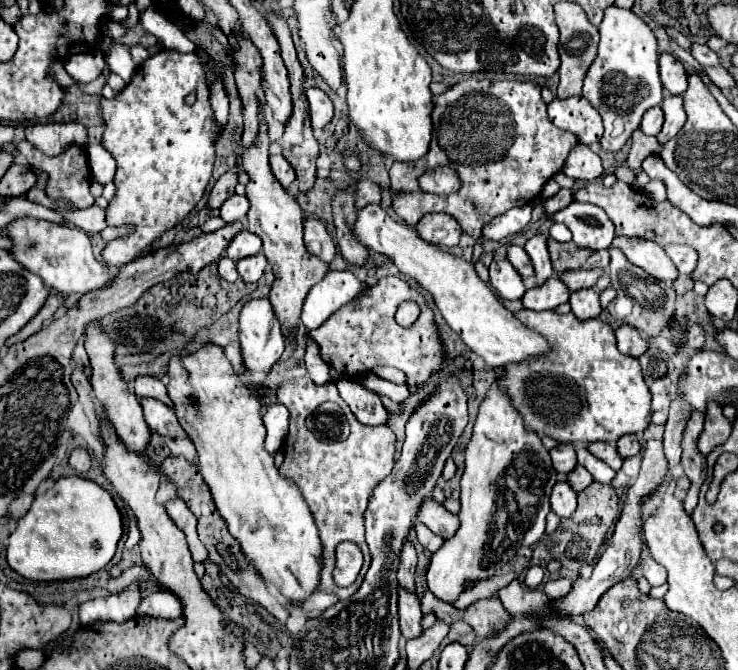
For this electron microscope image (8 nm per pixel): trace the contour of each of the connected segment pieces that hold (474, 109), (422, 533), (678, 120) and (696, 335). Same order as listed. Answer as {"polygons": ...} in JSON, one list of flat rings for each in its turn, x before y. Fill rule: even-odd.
{"polygons":[[[468,78,462,82,456,82,450,86,444,94,434,96,432,106,432,142,430,150,420,162,394,162,390,168,390,182,392,190,402,190,402,196,392,196,392,208,394,212,404,218,412,228,420,222,420,218,428,212,444,212,458,220,462,230,470,234,472,238,480,238,480,232,484,224,488,224,492,218,502,216,514,206,526,206,534,202,544,184,556,176,570,154,570,150,578,144,578,138,568,132,556,128,546,112,546,102,540,96,542,86,534,82,522,82,522,80,476,80],[448,154,454,154,454,160,448,158],[436,166,454,166,454,170,462,178,462,188,448,196,436,196,426,194,418,188,418,176,436,168]],[[416,524,414,528,416,528,416,534,418,534,420,544,422,544,426,550,436,552,436,550,442,546,444,538,442,538,442,536,436,536,436,534,434,534,430,528,426,528,424,524]],[[668,94,668,96,664,98,664,102,662,102,662,110,664,110,664,114,666,114,666,122,664,122,662,130,660,130,660,134,656,136,656,140,658,140,660,144,664,144,664,142,668,142,670,138,674,138,676,132,678,132,678,130,684,126,684,122,686,122,686,112,684,112,684,106,682,106,682,96,672,96,672,94]],[[692,324,688,328,688,334,686,334,686,346,692,346,692,348,700,348,706,340,706,334,704,334,704,328,700,324]]]}

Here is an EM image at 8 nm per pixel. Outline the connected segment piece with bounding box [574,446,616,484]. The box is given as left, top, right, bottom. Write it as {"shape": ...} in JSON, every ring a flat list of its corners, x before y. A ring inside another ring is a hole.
{"shape":[[576,446,574,450,576,450,576,456,578,456,578,464,584,466,592,474,592,478,596,482,602,482,602,484,610,484,612,482,616,472,612,468,608,468,606,462,598,460,594,454,590,454,590,450,586,446]]}

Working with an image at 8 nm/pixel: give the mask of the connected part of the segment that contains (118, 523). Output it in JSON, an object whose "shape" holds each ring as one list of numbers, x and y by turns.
{"shape":[[66,476,56,480,56,484,46,494,34,498,28,514,18,520,18,528,10,534,10,542,6,546,6,560,16,574,30,582,60,582,86,578,102,570,112,560,118,540,122,538,122,530,122,514,114,498,102,486,80,476]]}

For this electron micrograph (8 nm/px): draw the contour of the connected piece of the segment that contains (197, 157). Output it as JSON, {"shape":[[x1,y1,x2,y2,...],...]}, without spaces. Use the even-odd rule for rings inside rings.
{"shape":[[160,50,148,60,144,60,130,84,126,84,114,98,100,96,100,108,106,122,104,134,100,144,116,158,118,170,116,170,116,196,108,204,108,224,110,226,124,226,134,224,136,232,132,232,126,238,110,242,102,256,106,260,108,268,120,268,134,258,140,256,140,252,162,236,164,230,174,228,184,216,200,202,200,198,206,192,206,186,212,178,212,166,216,160,216,140,222,132,222,126,214,118,214,110,210,106,208,98,208,80,206,70,196,52,182,54,176,50],[198,90,198,98,194,106,186,106,184,98,190,92]]}

